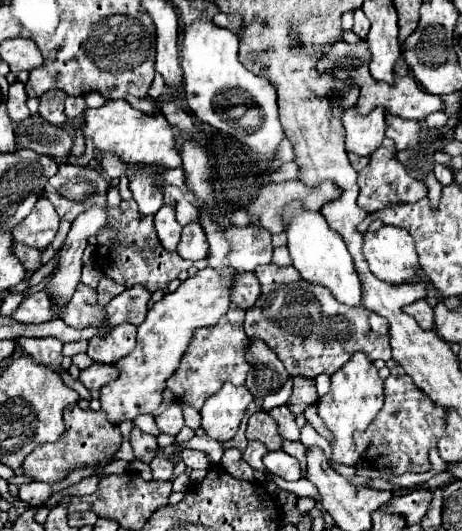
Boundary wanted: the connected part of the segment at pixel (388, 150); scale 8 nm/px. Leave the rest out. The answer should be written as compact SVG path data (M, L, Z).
M385 139L381 143L381 147L369 157L369 165L365 169L359 171L359 179L357 179L357 185L359 185L359 207L363 207L367 213L373 213L373 211L379 211L379 209L385 209L393 203L415 203L423 197L427 197L427 187L423 181L415 179L413 175L407 175L407 169L395 159L395 143L391 139Z

